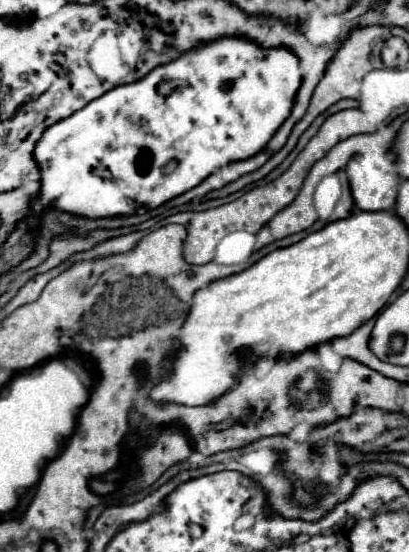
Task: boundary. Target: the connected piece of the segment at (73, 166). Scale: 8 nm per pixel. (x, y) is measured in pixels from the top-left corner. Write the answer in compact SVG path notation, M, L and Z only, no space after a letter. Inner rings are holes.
M222 36L216 40L210 40L208 44L198 44L196 48L180 54L176 60L154 68L148 76L132 82L132 84L122 84L116 86L112 90L108 90L104 96L88 102L82 110L74 112L72 116L56 122L54 126L50 126L42 138L36 144L34 150L34 158L40 166L42 172L42 190L40 190L40 198L34 202L34 210L42 210L46 206L56 206L64 212L72 212L78 216L126 216L126 214L136 214L138 208L158 208L160 204L192 190L194 186L198 186L202 180L206 180L212 172L224 168L230 162L238 162L238 160L248 160L252 156L256 156L256 152L262 152L268 144L268 140L272 140L272 136L276 134L276 130L284 124L284 120L290 116L296 94L302 86L302 78L304 78L304 70L300 66L298 56L286 48L286 46L276 46L276 48L264 48L260 44L256 44L254 40L248 40L244 36ZM160 80L171 80L172 87L168 87L170 96L160 96L156 86Z

